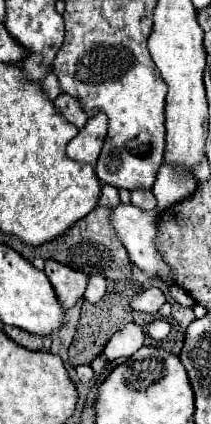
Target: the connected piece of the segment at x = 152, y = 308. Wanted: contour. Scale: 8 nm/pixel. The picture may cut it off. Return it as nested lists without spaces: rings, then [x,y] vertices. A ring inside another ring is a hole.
[[[149,287],[131,299],[131,307],[143,313],[157,313],[163,303],[165,303],[165,295],[159,287]]]

